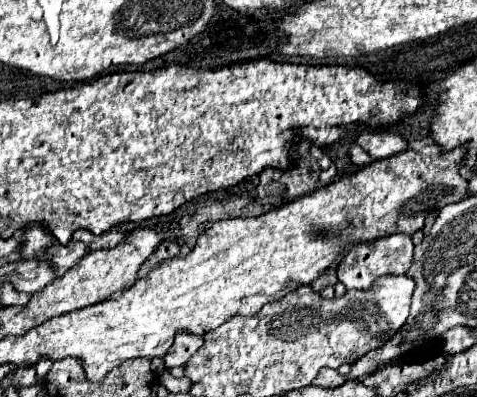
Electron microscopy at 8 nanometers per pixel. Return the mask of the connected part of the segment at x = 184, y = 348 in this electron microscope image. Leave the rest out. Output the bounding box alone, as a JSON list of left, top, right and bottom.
[165,332,203,368]

